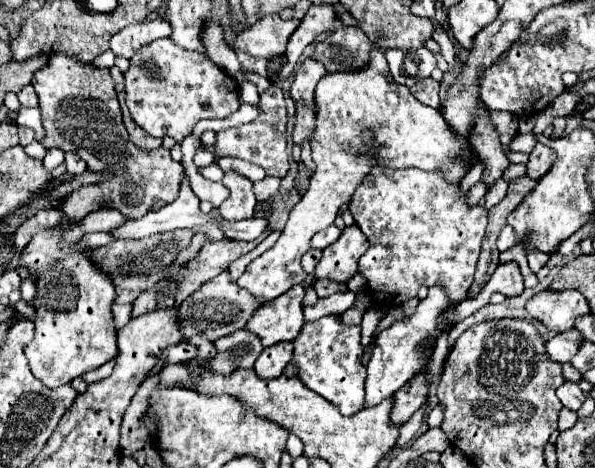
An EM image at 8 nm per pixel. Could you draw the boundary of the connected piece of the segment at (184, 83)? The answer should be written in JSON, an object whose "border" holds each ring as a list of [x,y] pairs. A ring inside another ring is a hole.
{"border":[[[171,39],[151,41],[135,51],[135,57],[131,57],[131,67],[125,71],[125,91],[131,117],[141,129],[145,129],[153,137],[169,135],[177,143],[181,143],[191,133],[197,121],[225,119],[237,111],[237,81],[223,73],[223,69],[219,69],[213,61],[209,61],[201,53],[175,47]]]}

